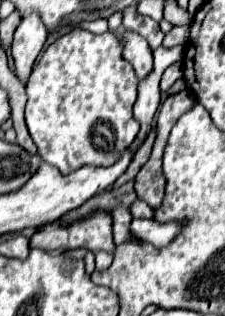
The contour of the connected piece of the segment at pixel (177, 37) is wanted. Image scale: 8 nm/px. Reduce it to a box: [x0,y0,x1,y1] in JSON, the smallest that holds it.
[162,25,190,48]

